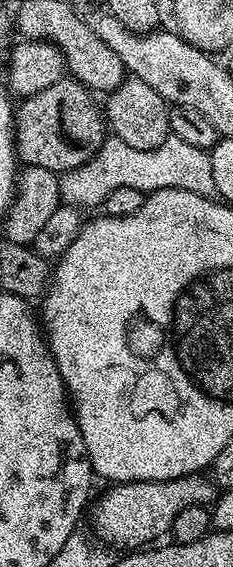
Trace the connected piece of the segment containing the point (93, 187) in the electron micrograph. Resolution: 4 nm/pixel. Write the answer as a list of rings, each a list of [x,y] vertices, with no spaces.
[[[169,134],[156,151],[143,151],[126,145],[115,137],[105,138],[100,151],[90,161],[60,175],[60,197],[67,206],[87,209],[99,208],[114,193],[114,189],[130,187],[151,193],[167,187],[181,187],[199,195],[216,195],[212,156],[194,145],[186,145],[177,135]]]

